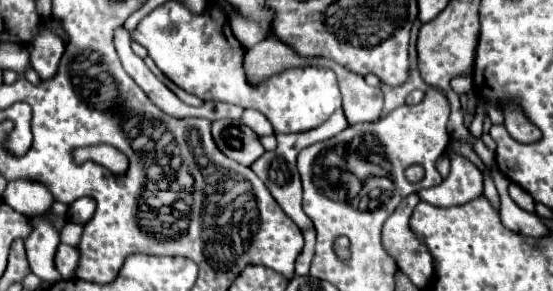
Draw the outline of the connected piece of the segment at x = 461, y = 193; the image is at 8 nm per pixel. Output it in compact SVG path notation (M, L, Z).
M447 151L451 161L451 171L447 179L431 189L421 189L417 195L421 201L437 205L437 207L451 207L463 205L483 193L483 177L481 171L467 161L467 157L459 157L459 153Z

